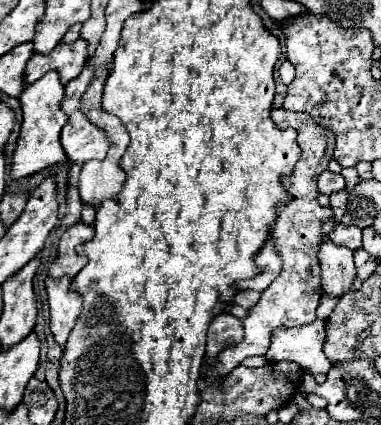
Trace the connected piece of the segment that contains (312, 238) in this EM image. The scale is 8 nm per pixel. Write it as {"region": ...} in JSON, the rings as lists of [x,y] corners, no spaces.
{"region":[[[274,108],[270,118],[276,126],[282,128],[296,128],[298,130],[298,146],[302,150],[300,160],[296,162],[294,170],[284,176],[282,188],[292,196],[290,202],[284,202],[276,208],[278,216],[270,228],[270,240],[276,244],[276,254],[282,258],[282,272],[280,276],[262,292],[260,300],[248,310],[246,318],[242,318],[244,338],[232,346],[226,346],[212,364],[206,364],[208,374],[206,378],[224,378],[228,376],[240,362],[248,356],[264,356],[270,346],[270,332],[274,328],[290,328],[302,326],[316,320],[316,306],[320,302],[320,262],[318,250],[322,244],[322,226],[324,222],[332,220],[332,210],[322,208],[316,200],[318,188],[316,180],[326,170],[332,150],[334,150],[334,132],[318,126],[312,116],[302,112],[288,112],[284,108]]]}

